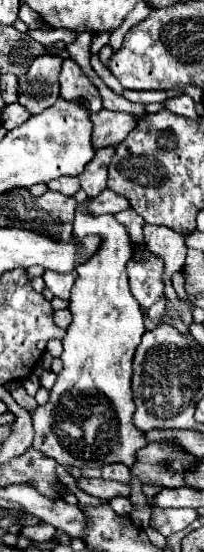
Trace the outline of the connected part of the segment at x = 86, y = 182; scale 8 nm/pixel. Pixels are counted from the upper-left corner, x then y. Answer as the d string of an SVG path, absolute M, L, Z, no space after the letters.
M117 145L97 150L95 161L89 161L89 165L85 167L85 175L79 177L81 189L89 197L95 197L97 193L101 193L103 189L107 188L108 167L115 149L117 149Z

